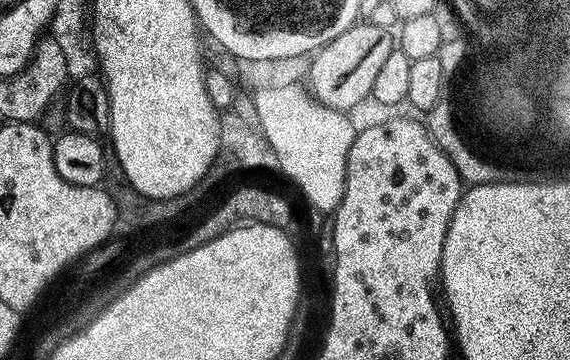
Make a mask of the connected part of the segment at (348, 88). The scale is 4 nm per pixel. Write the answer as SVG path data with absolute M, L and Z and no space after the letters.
M354 23L350 29L343 31L331 43L318 49L313 54L310 75L307 78L307 89L321 104L329 109L350 111L367 97L366 91L375 87L375 74L383 67L387 55L395 47L394 38L384 29L371 23Z

